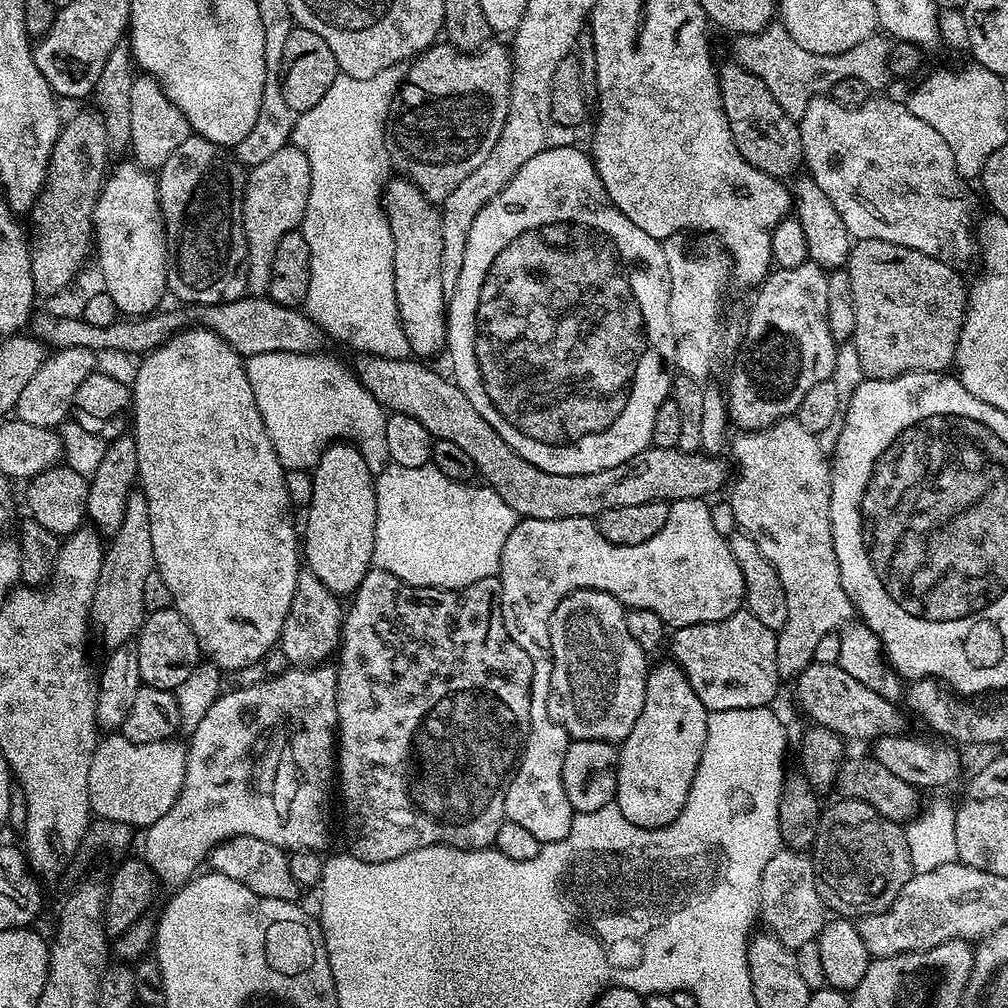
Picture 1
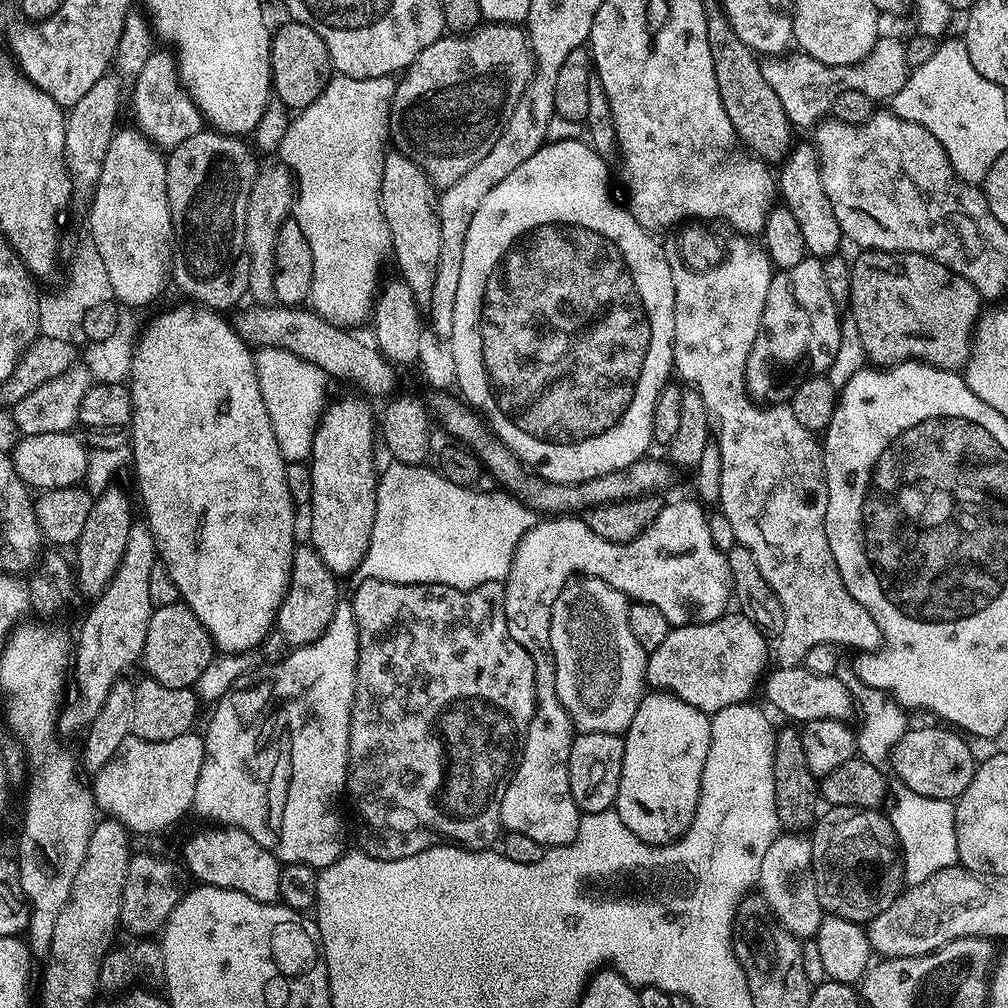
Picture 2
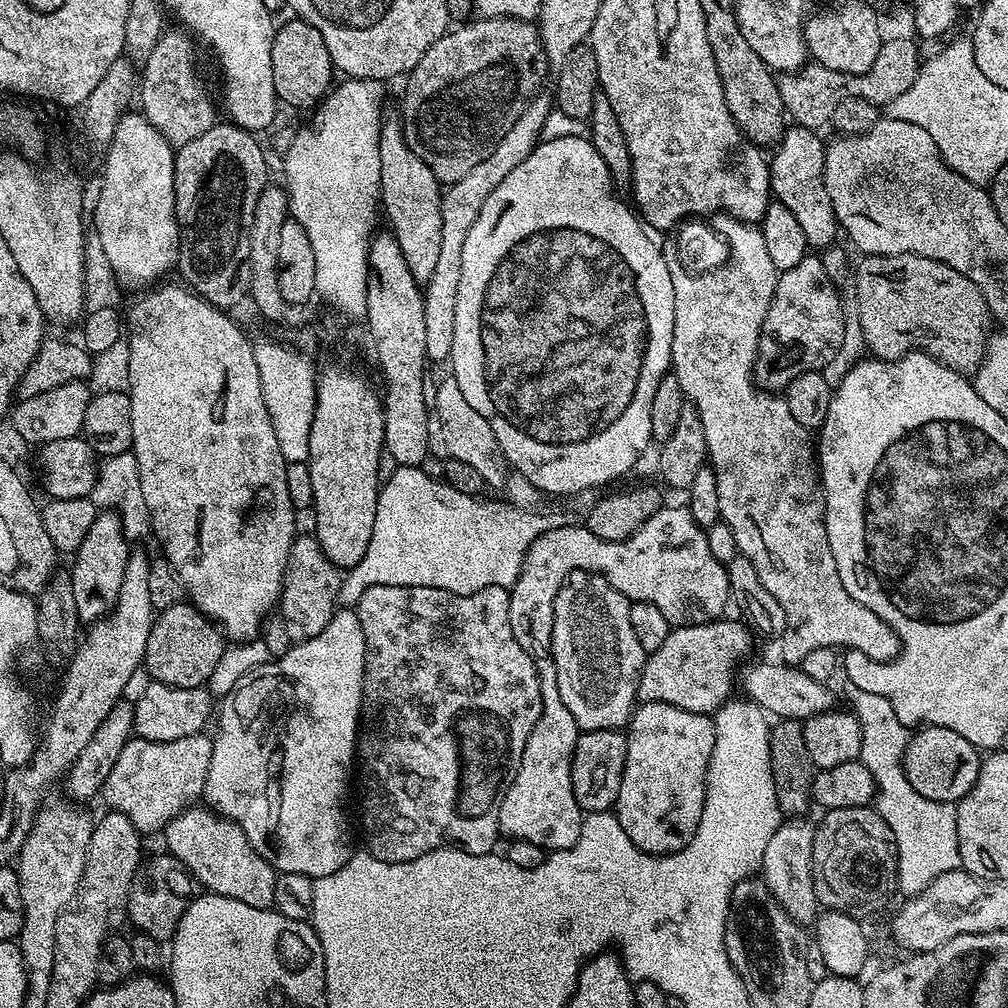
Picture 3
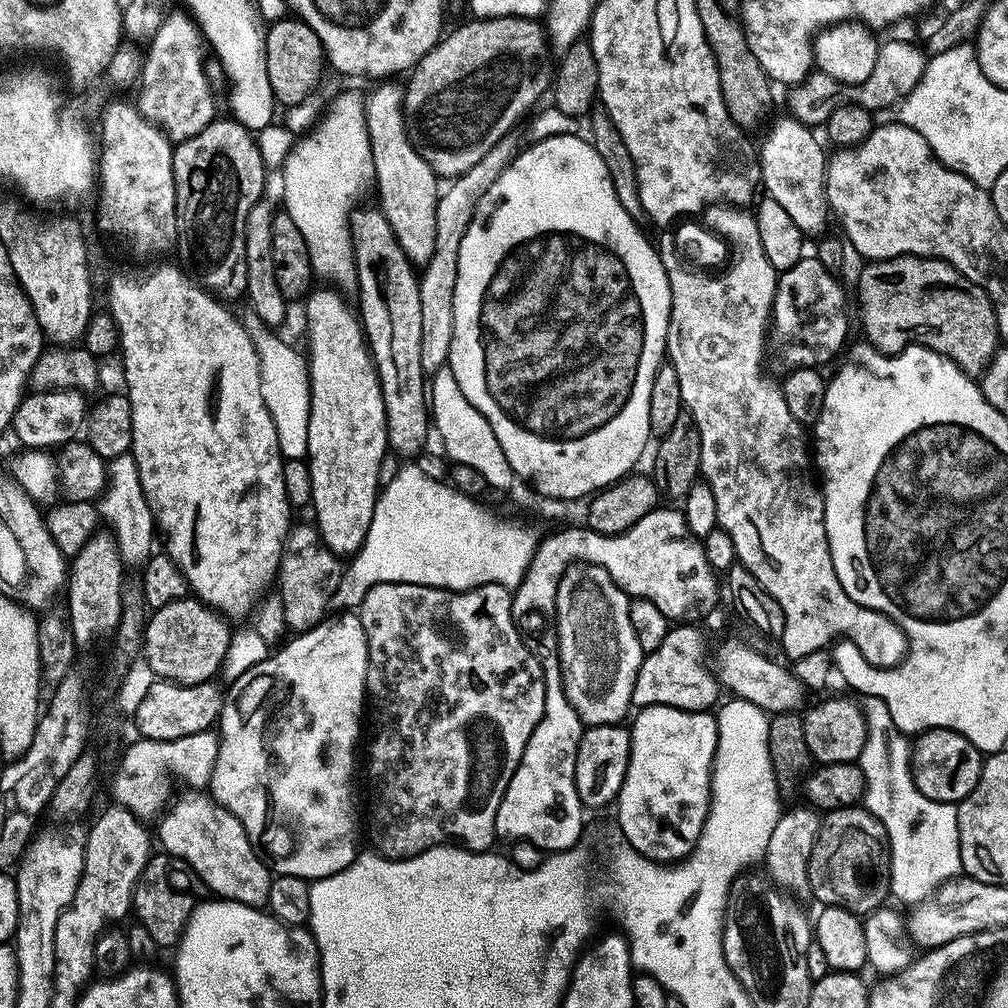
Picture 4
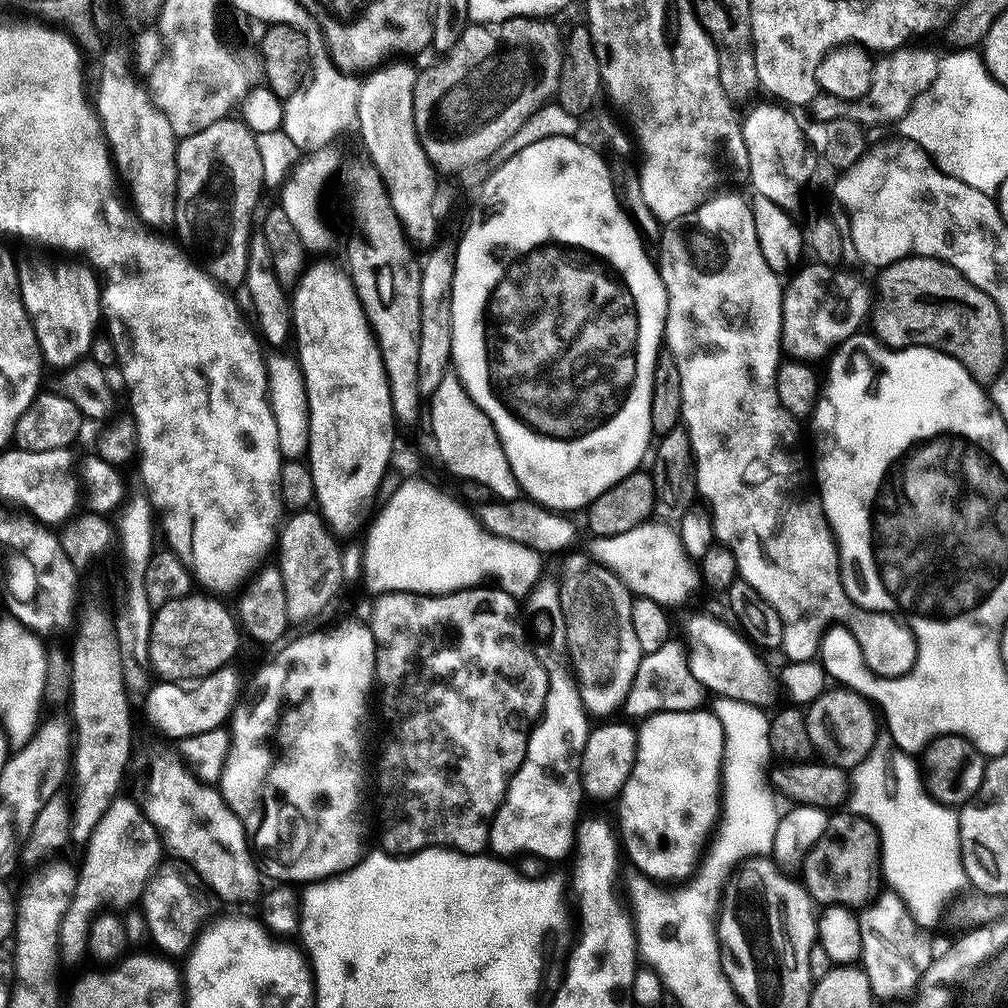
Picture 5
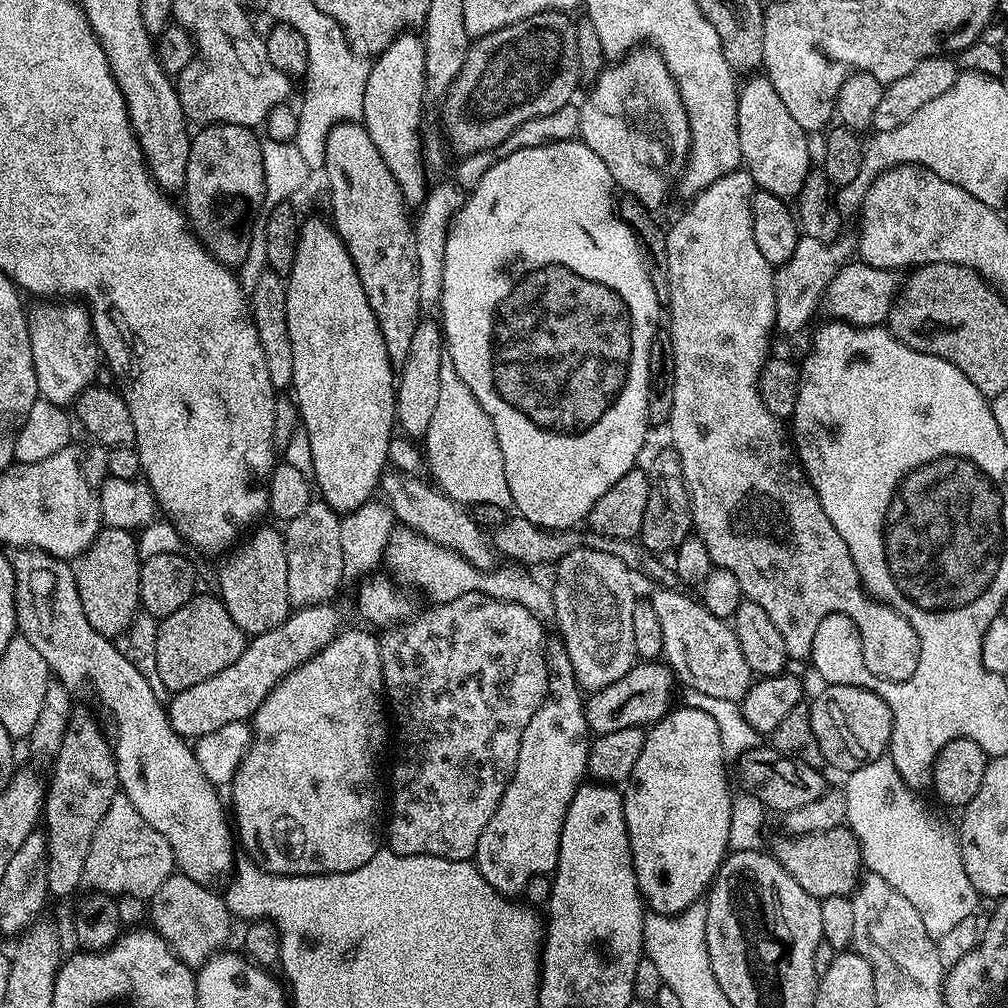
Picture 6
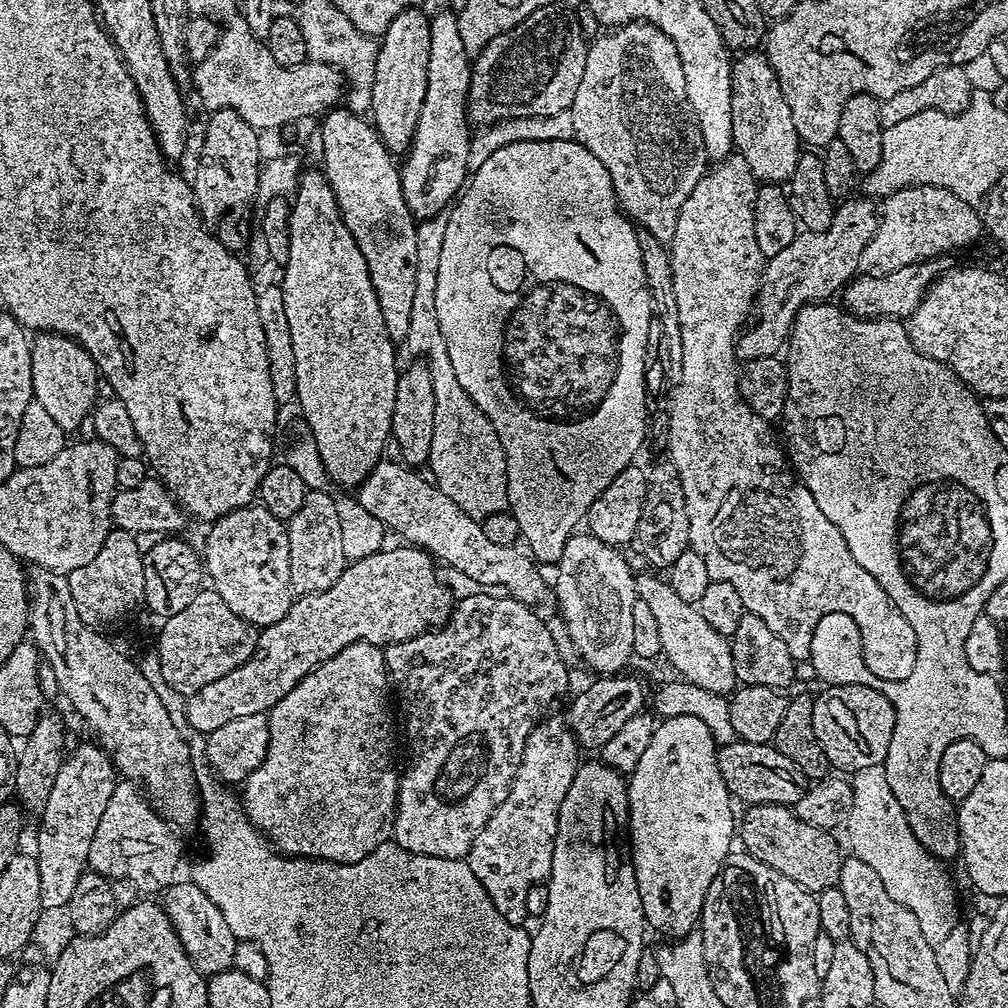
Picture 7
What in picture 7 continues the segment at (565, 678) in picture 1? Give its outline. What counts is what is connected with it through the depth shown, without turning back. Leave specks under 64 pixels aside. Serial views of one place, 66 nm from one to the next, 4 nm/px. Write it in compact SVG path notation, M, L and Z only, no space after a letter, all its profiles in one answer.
M573 534L564 544L560 563L555 565L556 584L554 591L559 615L564 615L567 639L576 650L577 657L585 660L600 676L615 676L625 671L628 660L633 659L632 623L636 601L636 576L624 561L619 547L602 542L590 534Z

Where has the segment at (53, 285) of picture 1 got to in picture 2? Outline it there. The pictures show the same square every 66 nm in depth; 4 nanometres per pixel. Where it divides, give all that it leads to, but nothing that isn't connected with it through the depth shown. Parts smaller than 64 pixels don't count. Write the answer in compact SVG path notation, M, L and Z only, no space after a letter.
M116 74L98 78L88 93L83 98L78 98L73 108L67 109L64 121L64 163L68 165L68 177L72 180L72 190L77 197L91 197L96 190L106 150L118 131L116 115L120 112L120 84L122 85L121 77Z

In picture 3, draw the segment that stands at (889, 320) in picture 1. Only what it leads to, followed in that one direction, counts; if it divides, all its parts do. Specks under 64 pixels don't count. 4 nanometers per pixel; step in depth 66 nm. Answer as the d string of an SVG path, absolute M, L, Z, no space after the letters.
M894 254L893 256L865 255L863 259L864 261L861 264L857 263L854 268L854 284L856 280L856 316L860 319L860 332L864 335L864 340L868 343L869 350L872 351L869 353L878 360L899 360L901 356L906 356L909 352L924 352L927 356L935 358L939 364L944 364L947 368L955 370L955 372L961 374L975 373L976 367L978 367L980 360L984 356L986 341L990 335L990 329L988 329L990 313L982 290L978 290L978 286L974 286L974 282L970 282L970 278L958 274L958 270L954 270L934 258L915 256L914 254Z

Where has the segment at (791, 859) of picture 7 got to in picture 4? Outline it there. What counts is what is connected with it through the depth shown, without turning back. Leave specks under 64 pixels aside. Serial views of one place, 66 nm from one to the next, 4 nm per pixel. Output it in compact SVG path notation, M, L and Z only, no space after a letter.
M853 806L850 808L835 808L834 811L827 813L821 819L820 829L818 830L818 838L814 842L814 850L810 854L810 862L808 863L808 891L811 899L821 900L821 905L829 908L845 908L856 913L857 916L863 918L870 912L875 912L877 908L885 903L884 899L889 899L890 896L890 853L884 835L884 827L882 822L878 822L878 818L874 818L868 812L868 809L863 806Z

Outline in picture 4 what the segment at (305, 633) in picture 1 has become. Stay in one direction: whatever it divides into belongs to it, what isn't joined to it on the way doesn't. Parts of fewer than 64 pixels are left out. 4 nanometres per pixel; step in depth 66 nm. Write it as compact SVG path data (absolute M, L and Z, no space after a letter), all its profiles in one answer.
M300 524L297 528L295 525L284 539L284 553L280 556L278 573L282 611L286 614L289 629L296 634L308 632L324 623L342 575L341 557L330 551L320 536L320 529L308 524Z

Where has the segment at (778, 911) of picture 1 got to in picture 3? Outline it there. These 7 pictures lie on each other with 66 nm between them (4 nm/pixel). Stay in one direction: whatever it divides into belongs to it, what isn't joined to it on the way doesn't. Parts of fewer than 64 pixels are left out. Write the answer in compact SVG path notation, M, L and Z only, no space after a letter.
M788 818L774 830L774 838L766 845L766 854L762 865L763 883L772 897L779 902L782 910L791 920L801 926L808 926L818 915L816 891L812 881L812 847L814 846L815 827L804 818Z

